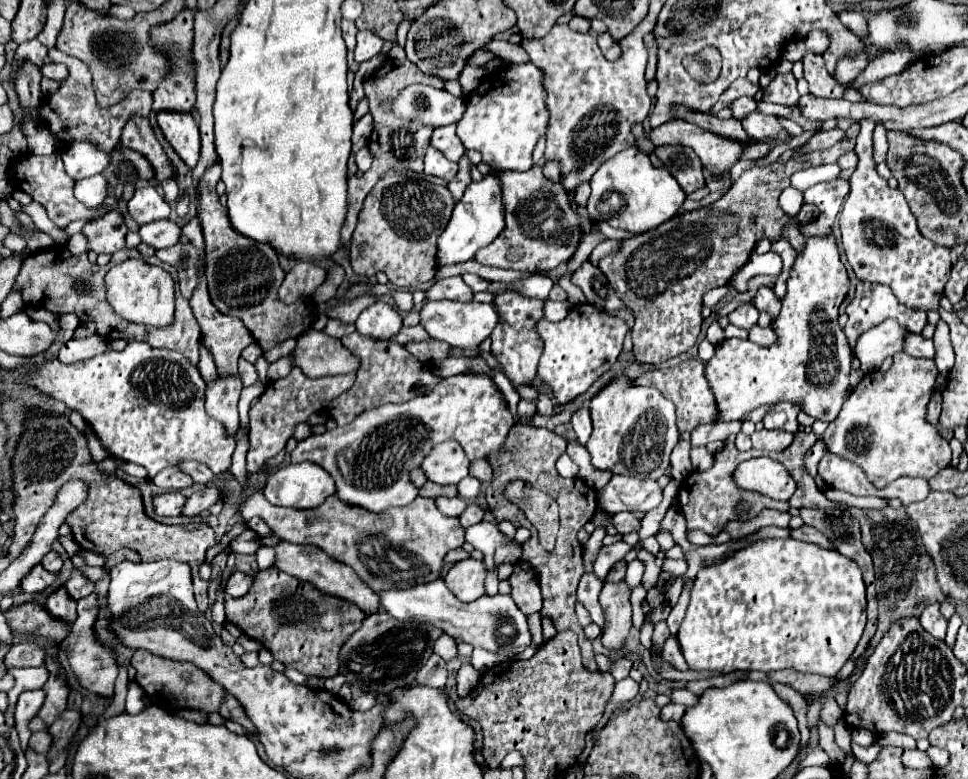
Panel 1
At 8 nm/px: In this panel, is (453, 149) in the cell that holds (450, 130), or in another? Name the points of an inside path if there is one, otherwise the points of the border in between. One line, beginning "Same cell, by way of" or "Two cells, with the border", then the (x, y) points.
Same cell, by way of (453, 140)

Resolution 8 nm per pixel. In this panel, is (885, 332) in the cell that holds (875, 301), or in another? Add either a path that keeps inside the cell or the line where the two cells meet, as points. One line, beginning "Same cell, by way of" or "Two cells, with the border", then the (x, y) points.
Two cells, with the border (852, 347), (855, 345), (855, 340), (858, 340), (858, 337), (864, 331), (868, 331), (868, 329), (883, 323), (886, 319), (895, 319), (909, 332)

